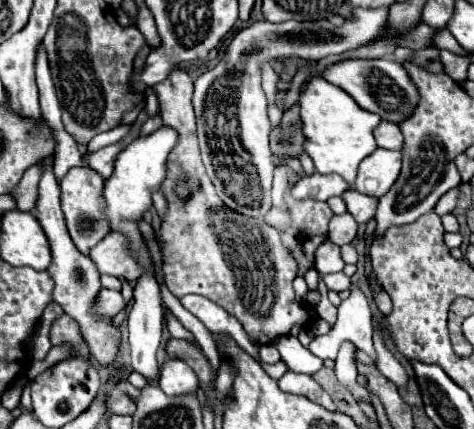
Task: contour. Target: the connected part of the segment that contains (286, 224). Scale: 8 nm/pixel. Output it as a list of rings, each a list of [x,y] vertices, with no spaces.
[[[290,173],[288,177],[288,189],[284,193],[284,209],[280,207],[272,207],[266,215],[264,215],[264,223],[272,225],[274,229],[278,229],[280,237],[282,237],[282,245],[292,253],[292,257],[296,259],[298,263],[298,275],[304,277],[306,271],[314,269],[316,267],[316,259],[314,259],[314,253],[316,249],[328,239],[328,221],[330,217],[334,215],[328,207],[328,203],[322,203],[322,201],[314,201],[314,199],[294,199],[290,195],[290,189],[296,185],[296,181],[300,179],[302,175],[296,175],[296,173]]]

